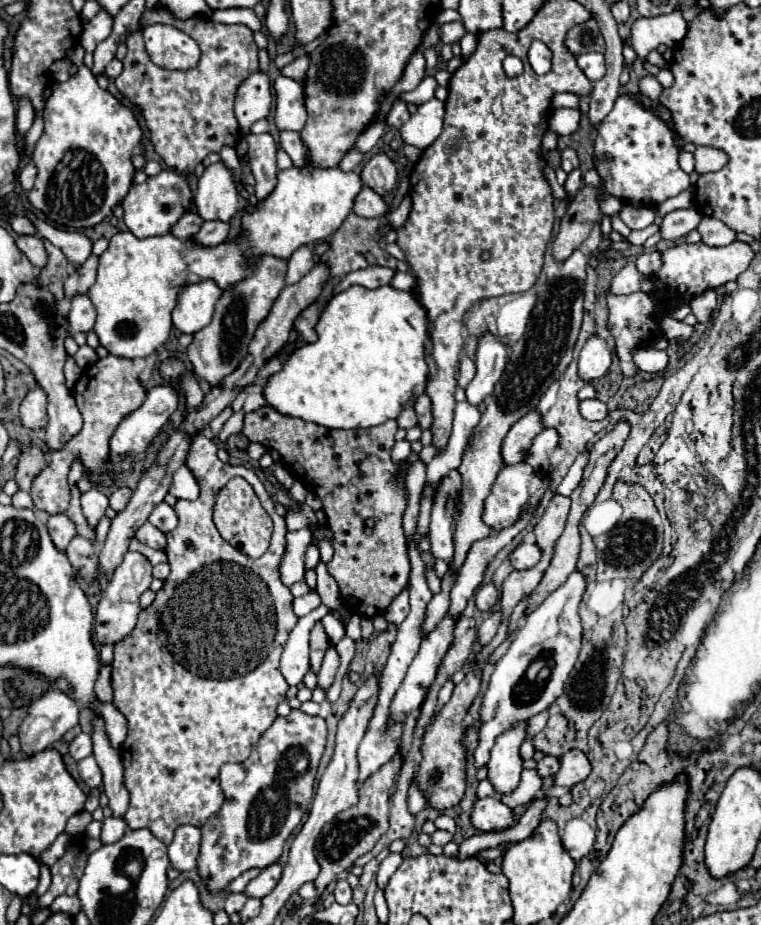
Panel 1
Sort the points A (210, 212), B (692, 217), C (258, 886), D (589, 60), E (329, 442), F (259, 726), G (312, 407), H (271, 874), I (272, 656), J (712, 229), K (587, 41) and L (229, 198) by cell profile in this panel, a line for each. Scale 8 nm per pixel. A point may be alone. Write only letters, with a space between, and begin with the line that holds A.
A L
B
C H
D
E
F I
G
J
K

